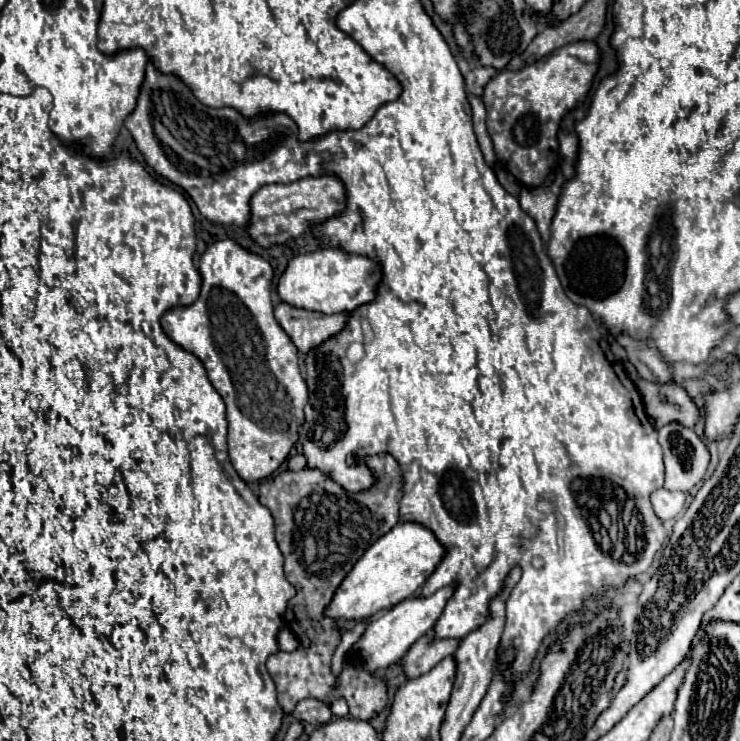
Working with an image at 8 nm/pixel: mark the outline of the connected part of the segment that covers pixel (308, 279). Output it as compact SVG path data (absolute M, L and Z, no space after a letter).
M322 248L318 252L294 256L278 278L276 294L282 302L294 308L316 310L322 314L350 312L374 298L374 288L380 282L380 276L380 266L366 256L346 254L340 248Z

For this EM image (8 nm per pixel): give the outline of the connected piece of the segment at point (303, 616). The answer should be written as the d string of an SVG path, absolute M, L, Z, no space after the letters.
M378 454L378 456L370 456L368 458L368 466L372 468L374 476L378 478L378 482L368 490L368 492L360 492L360 494L348 494L346 490L342 490L338 484L334 484L330 478L326 478L320 470L300 470L300 472L290 472L286 470L284 474L280 472L278 476L274 476L272 480L264 480L260 482L260 492L258 498L262 502L262 506L266 506L276 522L276 542L284 554L284 572L286 572L286 580L296 588L296 596L290 598L288 602L288 610L284 614L284 624L286 628L290 628L294 632L294 636L298 638L298 648L294 652L282 652L278 650L276 654L272 654L266 662L268 672L276 684L276 692L278 692L278 704L280 708L290 714L294 710L294 706L304 700L304 698L318 698L318 700L326 700L326 702L334 702L336 698L346 698L350 714L358 720L370 720L374 718L378 712L384 710L386 706L386 684L378 678L374 678L370 672L364 670L354 670L352 664L346 664L342 674L340 674L340 686L334 688L334 674L330 672L330 660L332 654L336 650L336 646L340 644L340 634L332 628L334 620L324 616L324 608L328 606L328 602L332 600L336 588L340 586L340 582L344 580L344 576L352 570L352 566L362 558L362 554L380 538L384 536L392 526L398 524L398 482L400 482L400 468L396 464L396 460L390 454Z

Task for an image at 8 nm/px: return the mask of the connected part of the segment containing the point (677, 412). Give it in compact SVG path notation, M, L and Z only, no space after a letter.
M642 378L636 380L636 386L642 394L646 412L656 428L662 428L668 422L680 422L688 428L692 428L698 418L698 406L688 396L688 392L676 384L658 386L652 382L646 382Z

